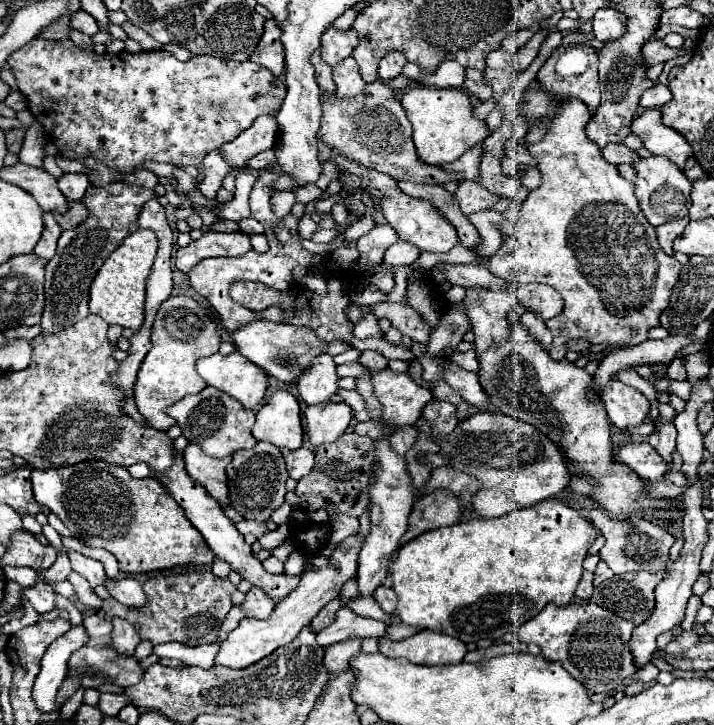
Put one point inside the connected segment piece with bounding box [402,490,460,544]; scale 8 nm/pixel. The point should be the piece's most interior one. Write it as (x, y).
(439, 509)

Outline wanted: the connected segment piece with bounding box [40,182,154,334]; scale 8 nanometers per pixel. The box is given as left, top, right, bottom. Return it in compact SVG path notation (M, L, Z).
M114 182L106 187L89 187L82 199L88 208L88 218L76 230L64 230L58 238L56 256L46 264L46 302L40 320L42 334L60 334L86 318L90 284L102 262L122 244L122 240L138 230L138 214L154 196L153 190L141 186L126 186Z

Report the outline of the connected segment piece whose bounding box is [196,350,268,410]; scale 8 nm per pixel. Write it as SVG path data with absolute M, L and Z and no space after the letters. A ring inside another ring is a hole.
M238 350L228 356L212 354L208 358L200 358L196 366L206 384L230 394L250 410L254 410L266 396L268 374Z

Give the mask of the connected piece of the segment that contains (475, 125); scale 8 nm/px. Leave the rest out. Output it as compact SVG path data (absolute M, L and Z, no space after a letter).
M414 86L402 96L402 106L412 122L412 140L422 162L442 166L460 158L468 148L482 142L490 130L484 120L474 116L470 96L460 88L428 88Z

